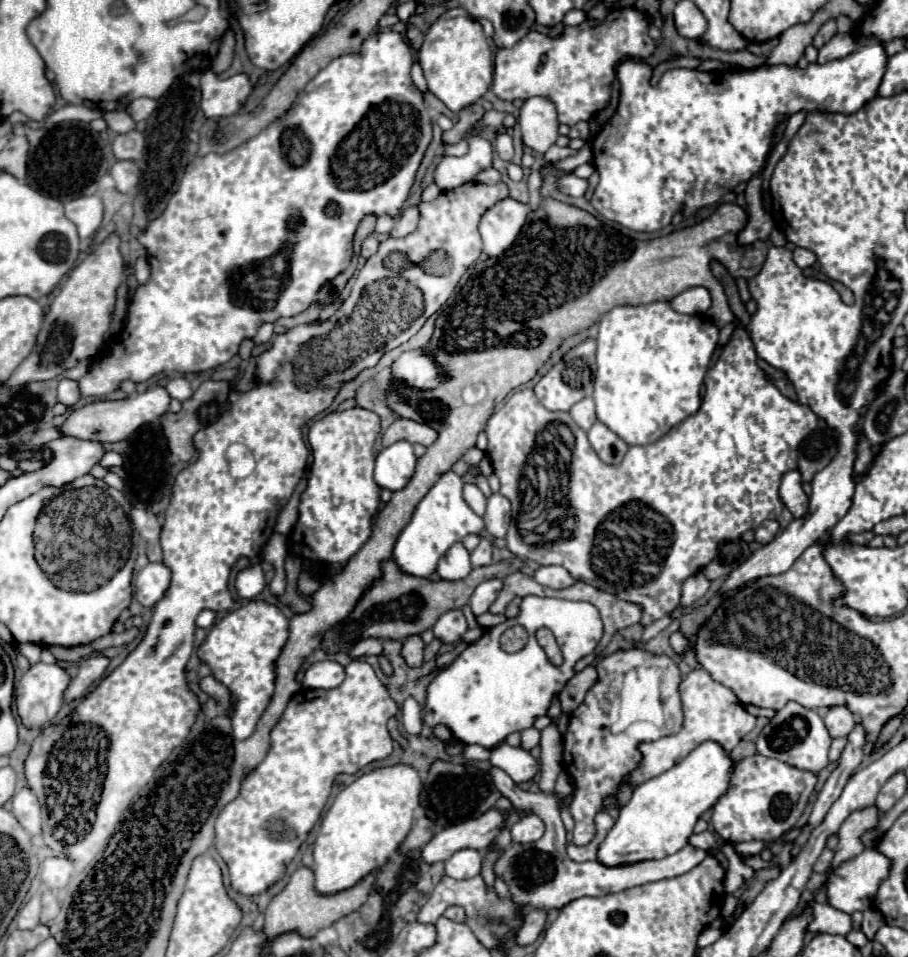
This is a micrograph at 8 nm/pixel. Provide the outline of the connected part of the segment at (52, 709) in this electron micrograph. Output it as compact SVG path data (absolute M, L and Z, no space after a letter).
M45 662L33 664L23 674L23 678L15 686L15 696L17 696L19 716L27 728L41 728L43 724L47 724L57 716L57 712L63 708L65 688L69 686L69 680L71 676L67 674L65 668L61 668L59 664L45 664Z

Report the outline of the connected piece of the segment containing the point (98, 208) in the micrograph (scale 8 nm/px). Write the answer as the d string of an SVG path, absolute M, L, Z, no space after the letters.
M81 196L65 204L65 216L77 226L81 238L91 238L103 220L103 202L99 196Z

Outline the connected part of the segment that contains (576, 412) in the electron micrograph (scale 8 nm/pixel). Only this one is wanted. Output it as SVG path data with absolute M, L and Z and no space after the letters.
M585 398L585 400L577 402L577 404L571 408L569 414L571 414L573 420L577 422L577 426L583 428L585 432L597 422L597 416L595 416L595 402L593 402L591 398Z

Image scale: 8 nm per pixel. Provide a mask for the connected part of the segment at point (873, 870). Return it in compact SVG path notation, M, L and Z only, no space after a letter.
M867 848L863 850L857 858L841 864L837 868L837 872L833 872L827 880L827 896L829 896L829 904L837 910L843 910L847 914L857 912L857 910L867 910L873 904L873 896L877 894L877 888L881 884L881 880L889 878L889 868L891 868L891 860L887 856L883 856L881 852L877 852L875 848Z

